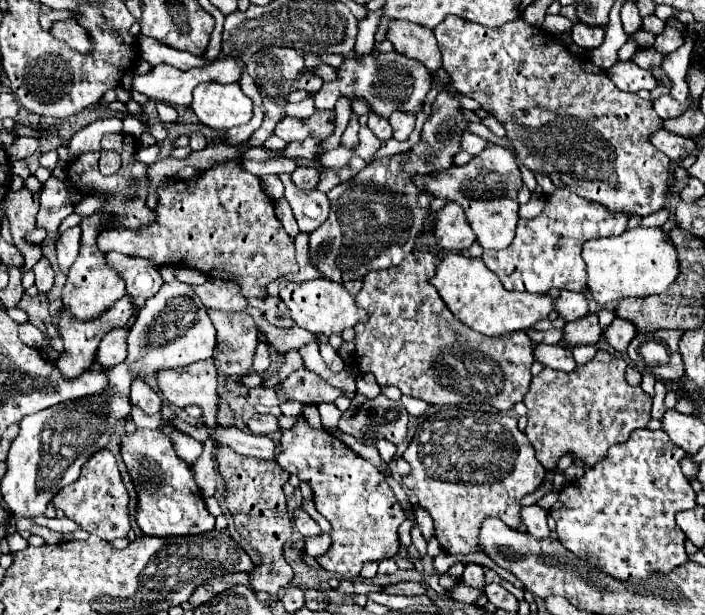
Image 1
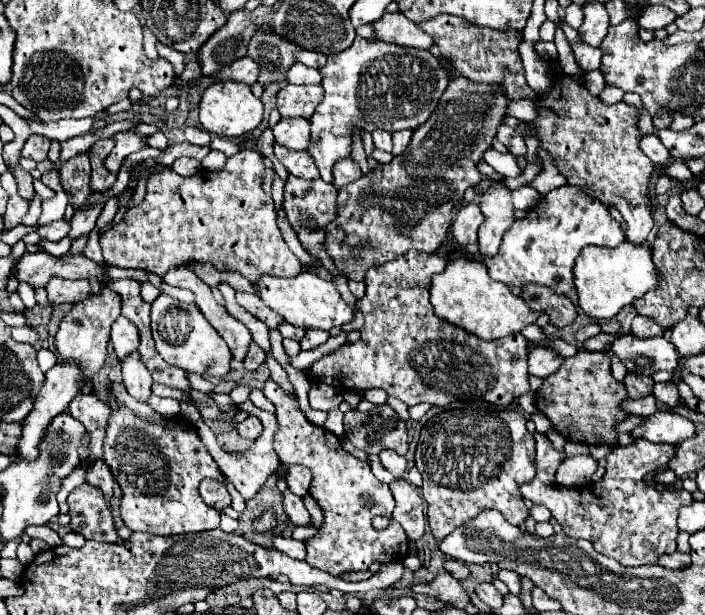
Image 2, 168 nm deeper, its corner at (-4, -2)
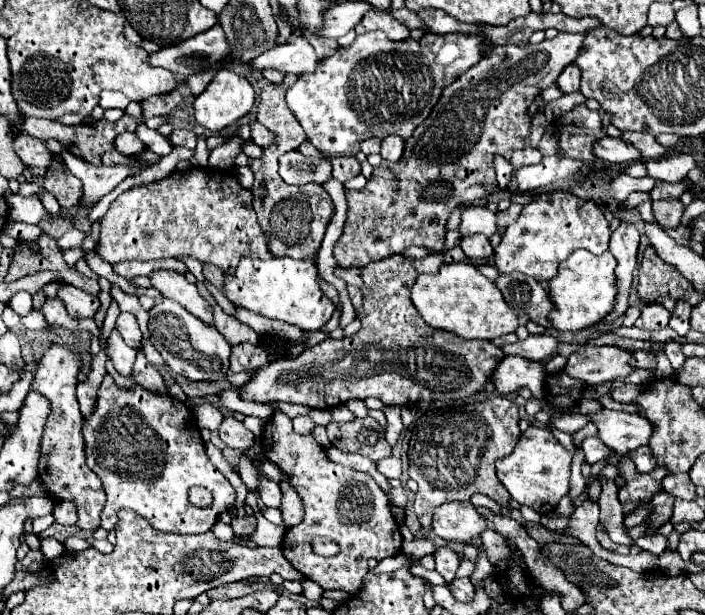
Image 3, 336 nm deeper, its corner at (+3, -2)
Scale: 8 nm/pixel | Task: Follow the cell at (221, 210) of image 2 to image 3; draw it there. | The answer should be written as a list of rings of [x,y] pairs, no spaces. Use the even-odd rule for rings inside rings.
[[[191,167],[165,179],[133,187],[121,193],[101,219],[97,253],[103,261],[149,261],[189,255],[201,263],[213,263],[225,273],[235,273],[243,257],[273,259],[265,233],[251,205],[253,195],[241,187],[233,171]]]

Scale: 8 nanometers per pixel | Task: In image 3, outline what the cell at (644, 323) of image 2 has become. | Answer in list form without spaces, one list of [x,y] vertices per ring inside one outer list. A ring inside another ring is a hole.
[[[651,303],[651,305],[645,305],[641,309],[641,315],[635,321],[635,327],[649,329],[649,331],[659,331],[659,329],[665,329],[667,327],[669,317],[671,317],[671,313],[663,305]]]

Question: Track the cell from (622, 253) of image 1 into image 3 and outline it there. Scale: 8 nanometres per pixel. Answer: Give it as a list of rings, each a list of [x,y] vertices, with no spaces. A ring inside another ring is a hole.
[[[577,249],[577,253],[561,261],[557,277],[549,281],[549,295],[557,309],[551,313],[553,327],[559,331],[577,331],[605,319],[613,311],[619,293],[615,267],[617,261],[611,251],[605,251],[603,255],[593,255],[585,249]]]

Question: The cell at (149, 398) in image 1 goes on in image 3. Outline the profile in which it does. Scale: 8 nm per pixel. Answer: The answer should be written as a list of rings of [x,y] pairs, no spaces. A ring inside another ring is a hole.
[[[113,329],[109,341],[107,341],[107,355],[113,361],[115,369],[123,377],[131,377],[133,363],[135,363],[135,351],[121,339],[121,335]]]

